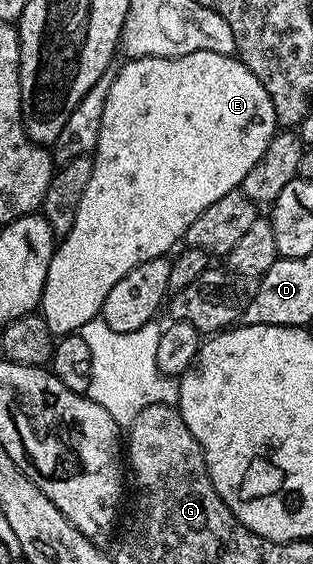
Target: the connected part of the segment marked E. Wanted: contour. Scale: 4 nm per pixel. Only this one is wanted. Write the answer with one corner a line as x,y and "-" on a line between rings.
203,50
177,58
133,58
123,64
124,67
116,70
114,84
110,84
110,96
106,96
106,112
102,112
102,132
98,132
98,144
91,155
90,184
86,184
86,192
82,192
82,200
76,209
70,232
63,235
53,249
44,294
40,298
39,313
44,315
48,331
53,336
77,333
90,320
101,317
106,296
110,296
110,288
114,288
114,284
118,284
118,280
122,280
126,272
138,268
138,264
165,257
169,253
167,250
183,239
186,228
190,228
190,224
194,224
194,220
198,220
198,216
202,216
202,212
206,212
206,208
210,208
214,200
222,200
222,196
239,187
250,168
254,168
254,164
262,160
262,152
266,152
270,140
278,133
274,104
270,104
266,88
262,88
258,76
254,76
254,72
250,72
250,68
243,66
240,59
233,55

